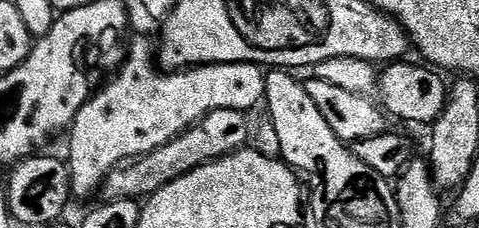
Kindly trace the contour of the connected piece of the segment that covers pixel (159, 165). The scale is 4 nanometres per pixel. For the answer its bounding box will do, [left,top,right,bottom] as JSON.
[100,109,252,203]

